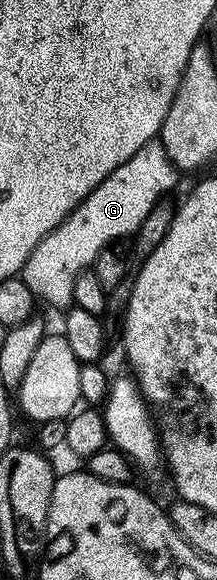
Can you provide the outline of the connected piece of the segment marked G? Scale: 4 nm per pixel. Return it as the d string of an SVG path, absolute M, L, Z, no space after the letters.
M156 139L141 147L133 159L121 163L109 179L102 181L52 233L37 243L23 265L23 281L40 302L70 306L75 301L75 284L83 269L94 266L102 249L114 246L122 237L134 235L154 205L171 193L179 177L180 170L169 159L162 141Z

